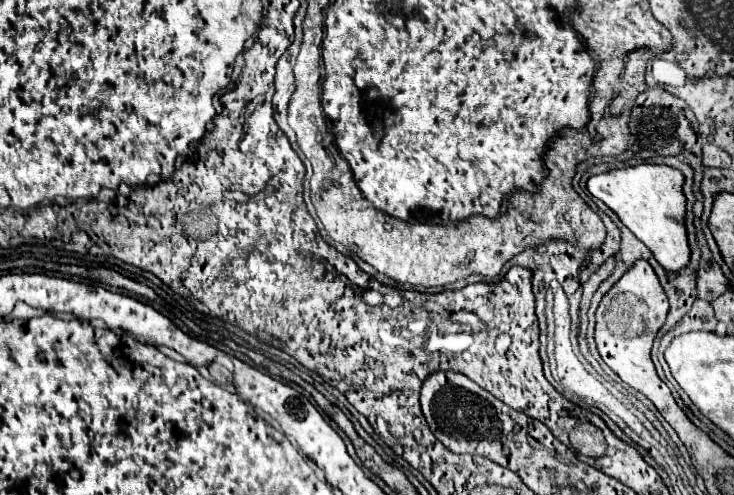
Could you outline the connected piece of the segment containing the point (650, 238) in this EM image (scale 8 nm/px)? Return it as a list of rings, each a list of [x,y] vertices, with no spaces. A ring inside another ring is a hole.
[[[640,164],[590,176],[588,192],[594,198],[602,200],[620,218],[620,222],[652,250],[654,258],[662,264],[664,270],[680,270],[690,260],[684,228],[686,198],[682,194],[682,184],[684,176],[680,170],[674,170],[670,166]]]

